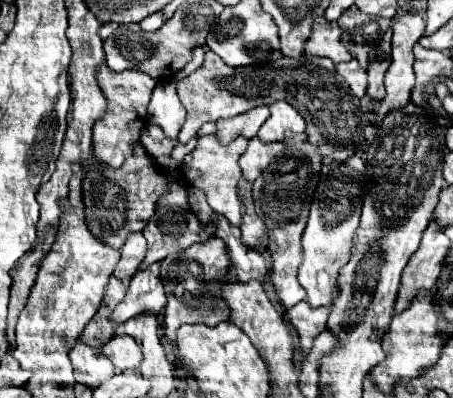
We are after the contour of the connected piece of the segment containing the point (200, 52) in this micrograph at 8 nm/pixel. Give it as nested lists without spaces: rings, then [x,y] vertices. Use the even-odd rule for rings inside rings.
[[[196,47],[193,49],[192,60],[187,63],[187,65],[174,76],[175,81],[179,81],[185,78],[187,75],[191,74],[193,71],[198,69],[204,60],[205,47]]]

